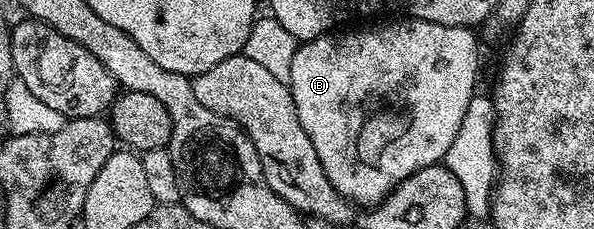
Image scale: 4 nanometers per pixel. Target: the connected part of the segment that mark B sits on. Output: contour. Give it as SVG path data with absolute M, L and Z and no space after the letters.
M409 16L395 18L398 18L395 22L386 22L383 26L372 27L371 30L321 34L319 38L301 43L296 56L292 56L292 76L288 85L298 109L300 124L304 124L304 132L308 132L312 148L316 148L316 156L320 156L320 164L324 164L324 176L332 180L332 188L336 188L338 194L344 195L352 204L362 208L377 206L379 202L383 202L400 183L408 180L408 176L420 172L420 168L439 165L460 131L469 102L476 95L474 85L478 82L478 42L474 39L475 31L471 27L445 26Z

